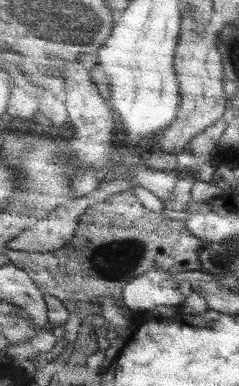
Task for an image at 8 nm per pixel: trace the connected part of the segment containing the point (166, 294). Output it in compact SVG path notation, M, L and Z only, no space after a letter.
M153 269L133 279L124 288L123 295L131 311L143 314L155 311L159 306L175 309L187 301L173 274L165 269Z

